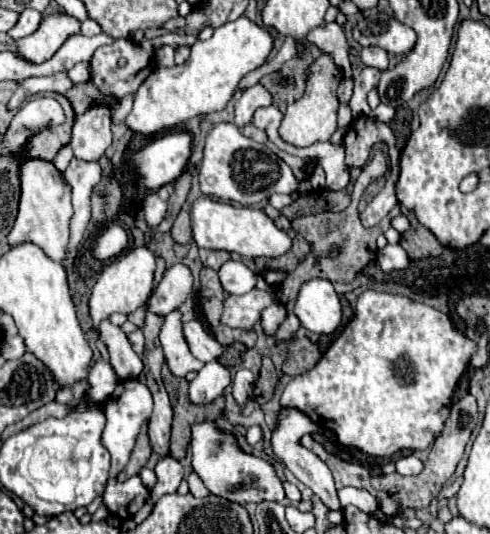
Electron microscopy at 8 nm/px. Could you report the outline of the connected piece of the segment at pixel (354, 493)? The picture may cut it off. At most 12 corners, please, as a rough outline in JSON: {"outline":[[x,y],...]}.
{"outline":[[339,489],[342,508],[351,504],[368,514],[379,509],[365,489]]}

